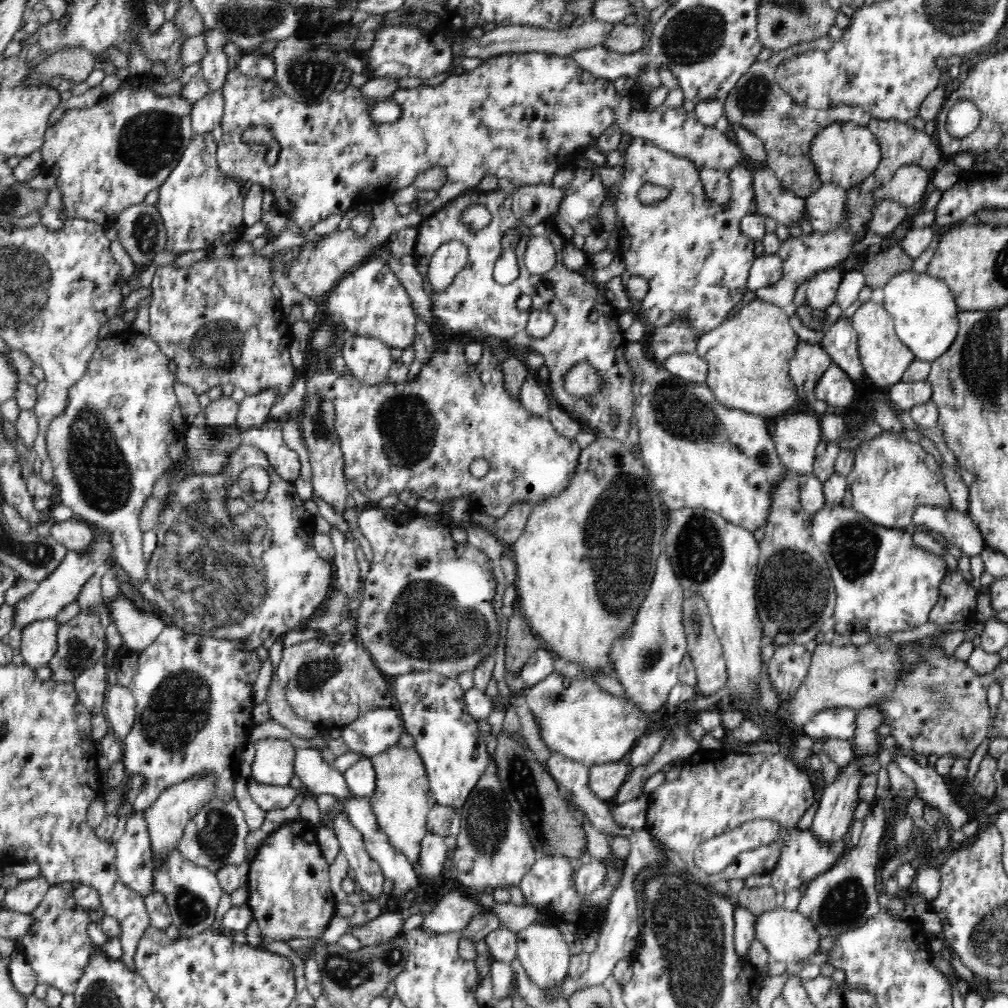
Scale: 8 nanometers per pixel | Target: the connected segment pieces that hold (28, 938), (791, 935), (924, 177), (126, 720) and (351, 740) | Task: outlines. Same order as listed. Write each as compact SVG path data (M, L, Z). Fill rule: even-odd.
M51 885L30 917L32 924L28 932L20 936L16 944L32 968L37 984L53 986L65 995L74 994L78 981L91 964L91 956L102 951L102 946L93 944L88 937L86 927L91 921L87 911L77 903L72 892Z
M776 908L763 912L757 916L755 924L755 938L757 938L769 952L772 961L788 962L795 965L796 962L806 960L818 950L818 942L821 936L815 924L807 916L796 911L788 911L785 908Z
M916 165L900 167L888 184L891 200L907 209L909 206L912 208L920 206L931 177L932 172Z
M109 685L106 692L103 713L110 732L114 733L120 741L132 731L136 719L137 701L129 688L120 685Z
M394 707L380 708L370 712L364 712L355 722L340 728L335 734L347 745L349 752L364 754L365 758L372 758L390 746L398 744L400 735L404 733L403 721L400 719L400 712Z

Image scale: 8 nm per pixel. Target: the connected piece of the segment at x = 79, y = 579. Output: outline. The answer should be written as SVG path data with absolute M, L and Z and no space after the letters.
M96 532L95 544L87 554L82 555L78 551L67 551L58 568L55 568L48 578L41 580L34 592L14 606L14 626L22 628L37 620L55 619L63 607L77 600L77 596L82 590L82 586L88 582L88 578L101 571L110 557L112 557L112 543L110 543L108 535L100 532Z

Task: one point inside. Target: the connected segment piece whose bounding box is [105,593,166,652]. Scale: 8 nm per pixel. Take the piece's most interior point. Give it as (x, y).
(139, 629)

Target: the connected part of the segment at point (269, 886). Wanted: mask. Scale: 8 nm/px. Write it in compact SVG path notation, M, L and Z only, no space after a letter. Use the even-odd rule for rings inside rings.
M303 820L283 824L266 839L249 863L247 905L252 909L253 920L256 920L263 938L268 942L286 942L294 938L319 939L335 915L338 902L330 889L329 864L318 844L317 825Z

